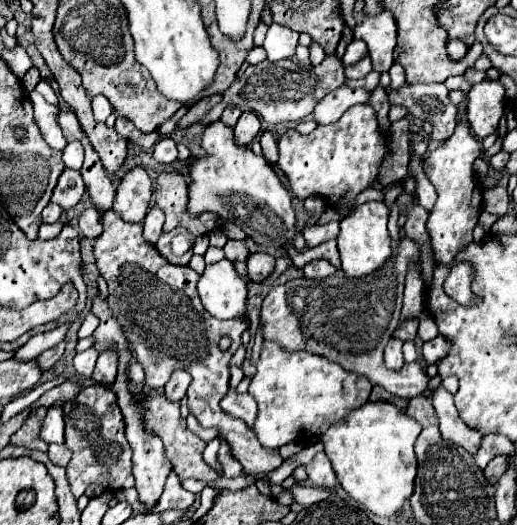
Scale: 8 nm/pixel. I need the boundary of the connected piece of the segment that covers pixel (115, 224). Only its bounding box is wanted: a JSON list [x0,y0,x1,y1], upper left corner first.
[93,211,283,475]

